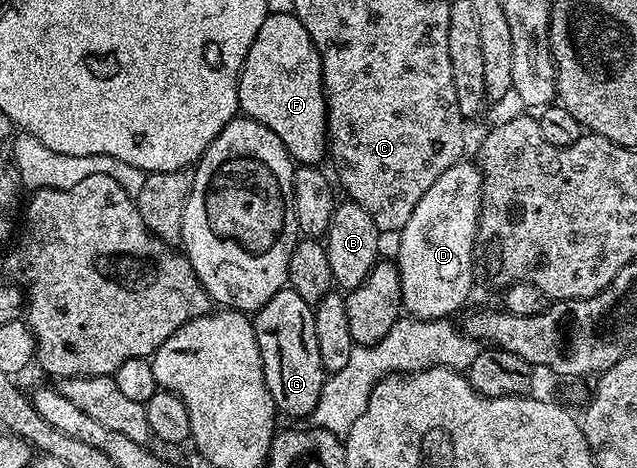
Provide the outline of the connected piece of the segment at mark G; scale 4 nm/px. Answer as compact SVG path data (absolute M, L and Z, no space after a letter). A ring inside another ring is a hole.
M284 287L267 301L253 318L255 335L262 352L262 366L266 386L273 396L276 409L293 418L310 417L320 399L321 388L326 381L326 371L320 358L320 345L317 344L314 307Z

